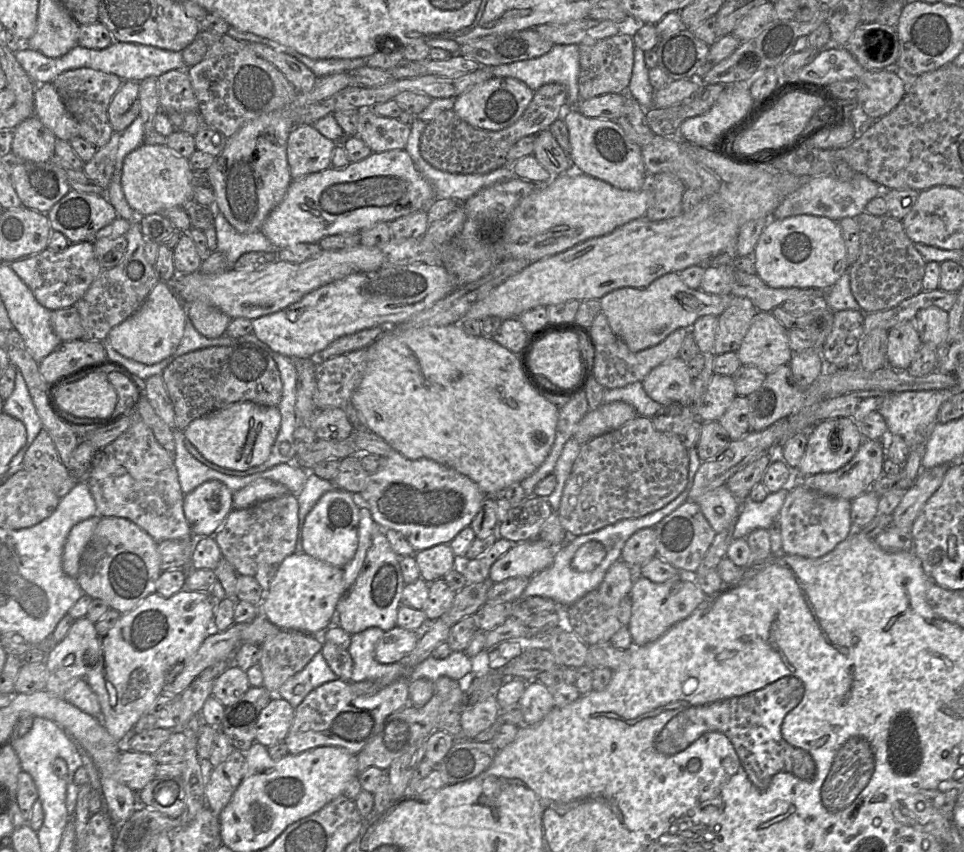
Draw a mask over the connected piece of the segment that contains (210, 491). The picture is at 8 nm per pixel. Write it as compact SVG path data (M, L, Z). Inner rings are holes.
M217 480L206 481L184 495L183 511L194 537L215 535L233 509L233 495Z

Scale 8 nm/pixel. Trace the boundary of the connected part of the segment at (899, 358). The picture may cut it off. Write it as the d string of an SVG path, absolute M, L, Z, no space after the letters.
M914 320L900 323L889 330L887 365L895 370L907 370L922 344Z

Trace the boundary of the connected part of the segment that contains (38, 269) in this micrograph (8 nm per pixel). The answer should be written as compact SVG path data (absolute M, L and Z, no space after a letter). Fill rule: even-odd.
M92 241L70 244L63 251L46 248L14 261L10 266L30 287L36 299L51 311L75 305L102 270Z

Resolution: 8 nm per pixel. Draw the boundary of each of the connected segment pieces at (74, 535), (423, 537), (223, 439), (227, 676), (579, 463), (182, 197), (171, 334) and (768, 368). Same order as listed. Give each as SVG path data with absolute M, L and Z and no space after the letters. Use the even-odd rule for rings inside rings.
M98 515L74 525L69 532L62 554L62 568L65 574L77 579L81 556L88 545L100 520Z
M394 450L383 457L383 466L369 475L360 498L381 529L402 534L416 553L439 544L449 544L462 529L471 524L486 495L473 480L453 468L425 458L410 460Z
M242 401L193 420L183 433L185 439L210 462L232 470L244 471L259 466L268 459L280 428L281 414L278 407L265 407L249 401Z
M231 664L215 679L212 697L224 707L232 706L243 697L250 687L246 671Z
M637 416L622 427L581 445L556 513L570 537L592 533L623 519L644 516L666 506L684 491L688 468L689 454L680 435L658 431L651 418Z
M144 145L131 151L124 159L121 185L130 207L138 214L146 216L172 207L183 207L194 199L192 189L193 170L187 158L176 154L167 145Z
M159 281L139 309L113 327L107 340L122 356L151 365L169 357L180 344L187 321L187 305L173 292L166 281Z
M759 311L736 351L744 366L754 366L766 375L789 364L793 354L788 330L771 312Z

